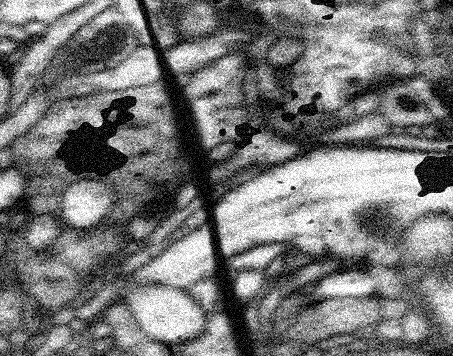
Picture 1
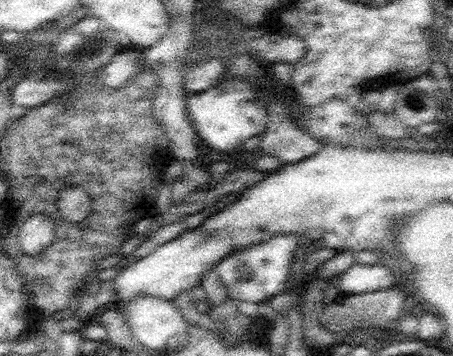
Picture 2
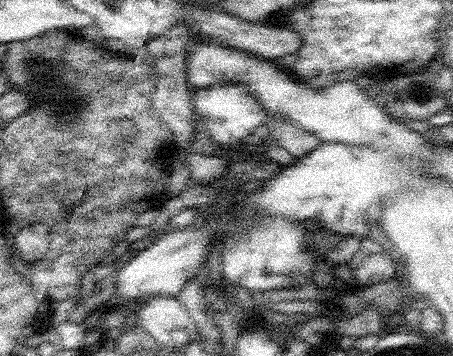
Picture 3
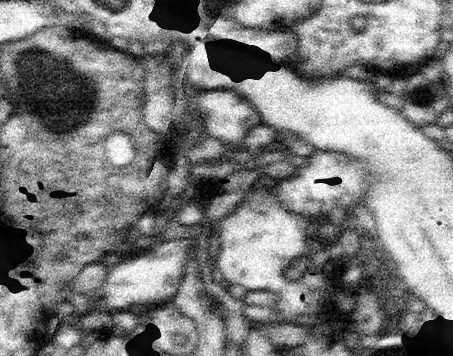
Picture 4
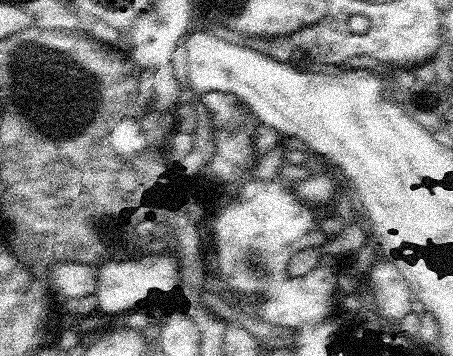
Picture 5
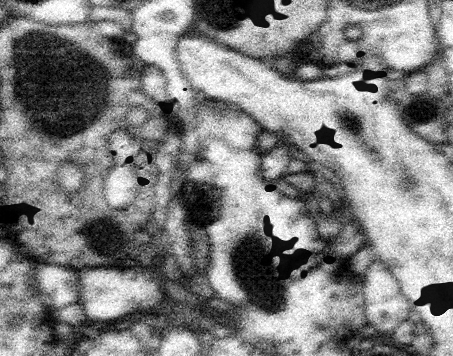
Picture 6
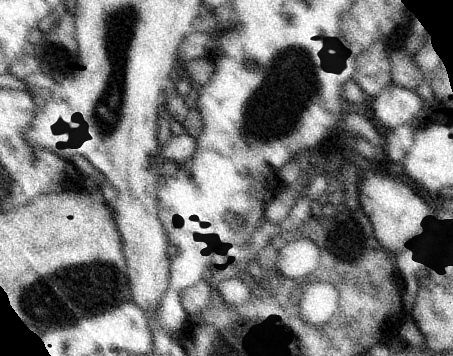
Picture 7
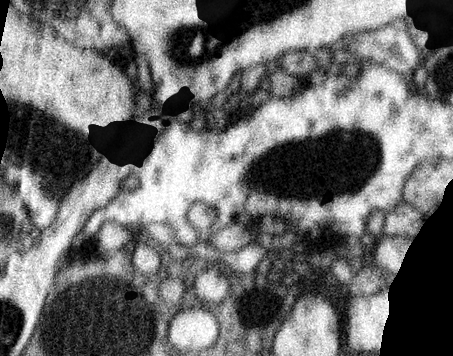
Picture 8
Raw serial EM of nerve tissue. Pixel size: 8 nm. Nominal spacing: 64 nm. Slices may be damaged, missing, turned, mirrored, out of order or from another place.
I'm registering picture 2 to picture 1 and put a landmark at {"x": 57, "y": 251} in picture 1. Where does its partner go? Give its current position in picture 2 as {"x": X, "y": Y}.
{"x": 50, "y": 253}

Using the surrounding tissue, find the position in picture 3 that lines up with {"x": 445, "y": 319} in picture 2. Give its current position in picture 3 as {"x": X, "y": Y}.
{"x": 449, "y": 311}

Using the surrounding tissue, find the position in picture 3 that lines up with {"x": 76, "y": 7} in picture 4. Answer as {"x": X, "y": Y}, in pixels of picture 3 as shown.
{"x": 76, "y": 8}

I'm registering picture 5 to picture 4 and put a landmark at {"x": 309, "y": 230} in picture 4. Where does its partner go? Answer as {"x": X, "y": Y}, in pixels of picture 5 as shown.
{"x": 310, "y": 230}

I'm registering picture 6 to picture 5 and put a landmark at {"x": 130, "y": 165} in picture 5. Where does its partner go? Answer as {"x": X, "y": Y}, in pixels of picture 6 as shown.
{"x": 125, "y": 172}

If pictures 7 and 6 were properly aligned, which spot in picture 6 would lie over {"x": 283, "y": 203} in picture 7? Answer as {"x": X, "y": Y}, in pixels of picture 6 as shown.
{"x": 173, "y": 208}

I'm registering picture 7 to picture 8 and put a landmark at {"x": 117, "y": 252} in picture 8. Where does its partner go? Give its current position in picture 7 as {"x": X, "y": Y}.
{"x": 210, "y": 310}

